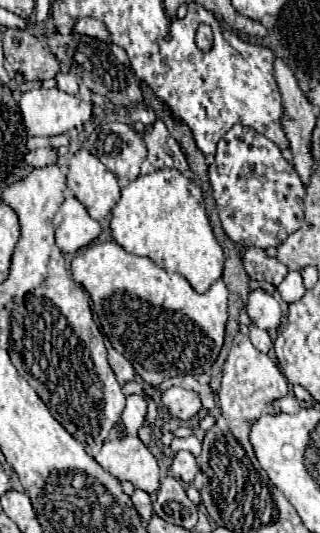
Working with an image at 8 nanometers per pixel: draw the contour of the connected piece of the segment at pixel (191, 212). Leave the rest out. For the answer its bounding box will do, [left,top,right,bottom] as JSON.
[110,169,224,293]

